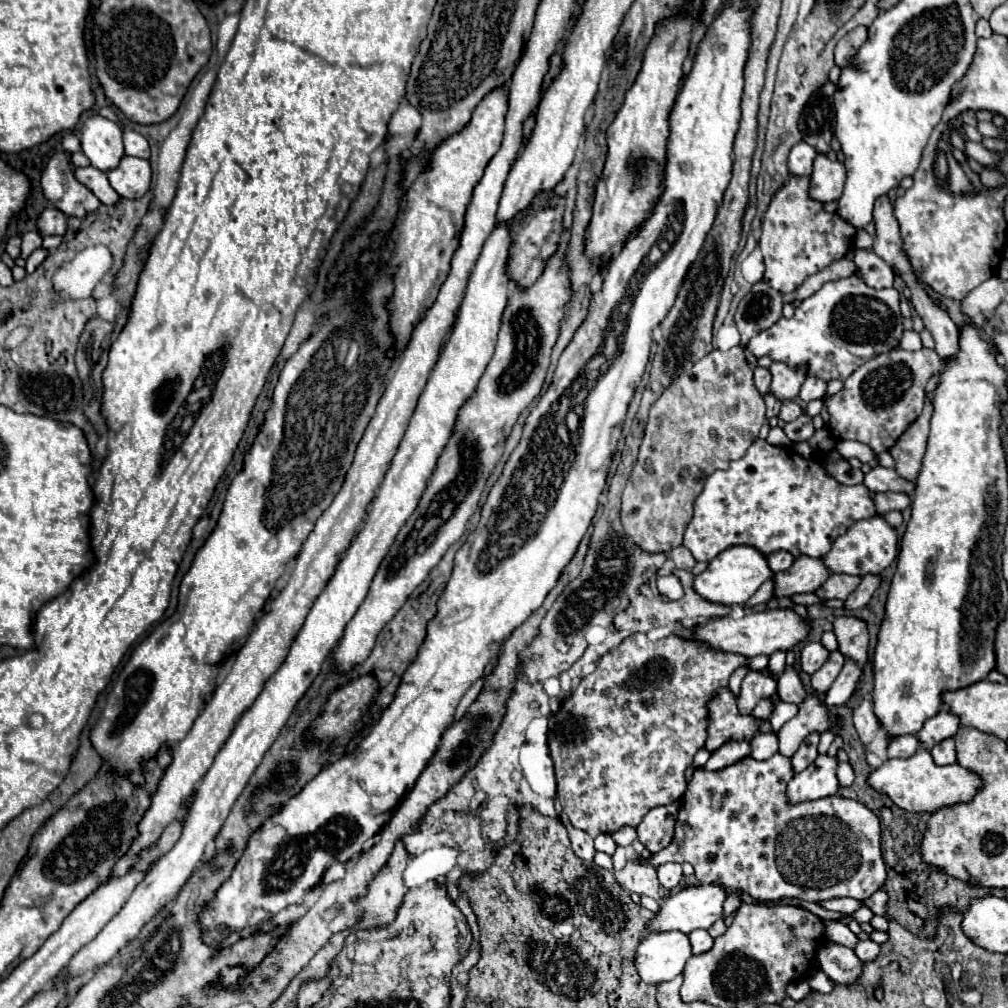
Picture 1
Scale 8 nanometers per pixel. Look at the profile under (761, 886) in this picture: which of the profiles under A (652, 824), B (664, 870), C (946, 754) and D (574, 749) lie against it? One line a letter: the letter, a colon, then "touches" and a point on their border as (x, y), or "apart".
A: touches (673, 831)
B: touches (669, 861)
C: apart
D: touches (683, 793)

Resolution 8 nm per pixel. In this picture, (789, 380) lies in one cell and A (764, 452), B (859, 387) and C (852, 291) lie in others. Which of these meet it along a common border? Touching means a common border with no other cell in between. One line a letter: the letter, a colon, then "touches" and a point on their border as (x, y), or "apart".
A: apart
B: apart
C: touches (791, 367)

